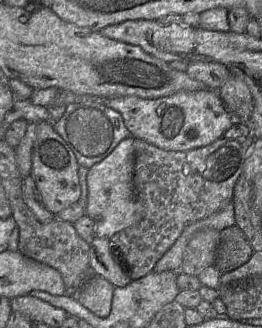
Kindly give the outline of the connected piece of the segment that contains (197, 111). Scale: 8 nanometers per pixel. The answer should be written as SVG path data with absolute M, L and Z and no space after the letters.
M208 88L193 92L180 91L157 99L128 96L114 97L104 102L121 114L133 138L166 151L187 151L207 146L223 137L235 120L218 92Z

